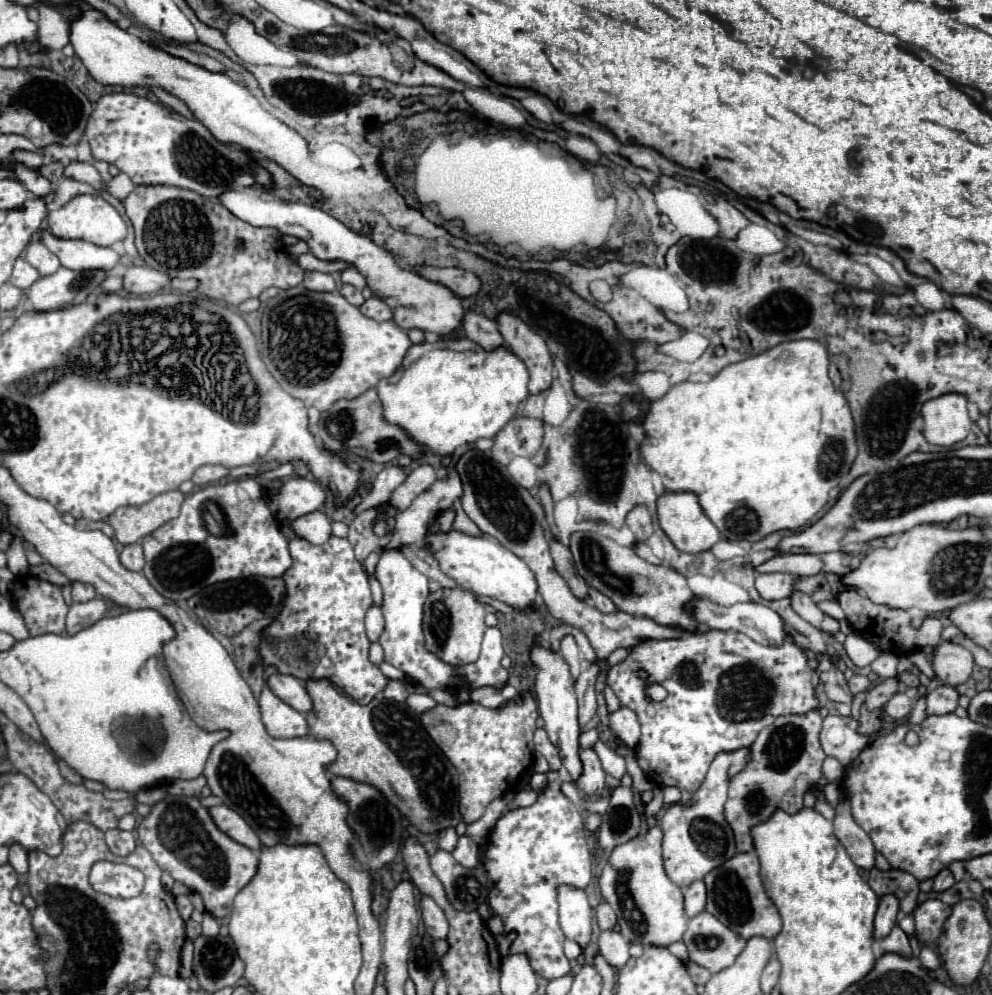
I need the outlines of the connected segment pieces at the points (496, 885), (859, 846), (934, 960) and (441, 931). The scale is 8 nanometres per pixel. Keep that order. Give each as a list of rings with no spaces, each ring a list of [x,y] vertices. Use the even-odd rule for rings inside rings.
[[[557,771],[547,773],[549,785],[545,791],[537,795],[537,801],[529,807],[511,809],[507,811],[497,825],[493,827],[489,835],[489,843],[483,855],[483,867],[487,869],[489,877],[493,879],[493,889],[489,891],[489,905],[495,915],[499,915],[505,923],[505,933],[517,931],[519,937],[513,941],[511,951],[529,955],[533,969],[543,979],[557,979],[569,973],[571,965],[569,959],[563,953],[563,941],[565,935],[559,927],[559,915],[557,915],[557,887],[569,885],[569,887],[581,887],[585,889],[591,881],[591,867],[593,859],[587,847],[585,829],[583,829],[583,813],[573,805],[571,799],[567,799],[561,791],[561,777]]]
[[[843,799],[837,805],[837,815],[833,823],[835,823],[835,837],[841,841],[841,845],[853,859],[853,863],[861,869],[873,869],[875,867],[875,847],[869,835],[855,823],[847,799]]]
[[[923,947],[921,953],[919,953],[919,959],[921,963],[927,967],[927,969],[937,969],[941,963],[939,963],[939,957],[929,949],[929,947]]]
[[[427,895],[421,897],[421,915],[423,915],[423,925],[425,925],[425,931],[431,939],[445,939],[447,937],[447,931],[449,931],[449,921],[443,913],[443,909]]]

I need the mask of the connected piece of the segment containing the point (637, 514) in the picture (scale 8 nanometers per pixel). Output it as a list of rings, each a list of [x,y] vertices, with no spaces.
[[[635,505],[625,519],[625,525],[633,531],[633,535],[637,537],[637,541],[645,541],[651,533],[653,533],[653,523],[651,523],[651,515],[647,511],[645,505]]]

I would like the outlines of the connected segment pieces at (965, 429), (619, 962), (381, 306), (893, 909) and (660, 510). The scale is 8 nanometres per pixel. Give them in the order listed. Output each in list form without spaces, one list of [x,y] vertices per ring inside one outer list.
[[[947,393],[927,401],[921,415],[925,419],[923,435],[933,445],[955,445],[963,441],[971,429],[967,397],[961,393]]]
[[[615,929],[601,931],[599,935],[599,953],[613,965],[623,967],[629,961],[629,941]]]
[[[377,297],[367,299],[359,309],[361,309],[363,315],[367,315],[367,317],[371,317],[375,321],[391,321],[393,319],[393,313],[387,307],[387,303],[383,299],[377,299]]]
[[[895,895],[881,897],[879,909],[875,913],[875,929],[873,929],[875,939],[883,939],[889,935],[889,931],[893,929],[895,921],[897,921],[897,911],[899,911],[899,903],[897,903]]]
[[[665,491],[659,499],[657,499],[657,519],[661,529],[667,533],[667,537],[673,541],[673,545],[679,551],[685,553],[699,553],[699,551],[707,551],[711,549],[721,533],[719,529],[711,523],[711,519],[703,513],[699,499],[695,493],[689,491]]]

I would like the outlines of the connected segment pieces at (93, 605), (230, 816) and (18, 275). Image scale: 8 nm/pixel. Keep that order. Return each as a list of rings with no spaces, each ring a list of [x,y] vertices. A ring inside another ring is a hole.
[[[99,597],[85,603],[73,603],[67,615],[67,633],[75,635],[85,627],[91,627],[105,615],[105,609],[107,609],[107,603]]]
[[[227,805],[211,807],[209,813],[211,813],[215,825],[223,833],[227,833],[231,839],[235,839],[237,843],[241,843],[241,845],[245,845],[249,849],[255,849],[255,851],[261,847],[261,841],[255,835],[255,831],[245,823],[245,819],[239,813],[235,813],[233,809],[229,809]]]
[[[19,257],[15,261],[15,269],[13,269],[13,275],[11,275],[9,283],[19,287],[19,289],[29,289],[37,279],[39,279],[37,269],[33,269],[23,257]]]

